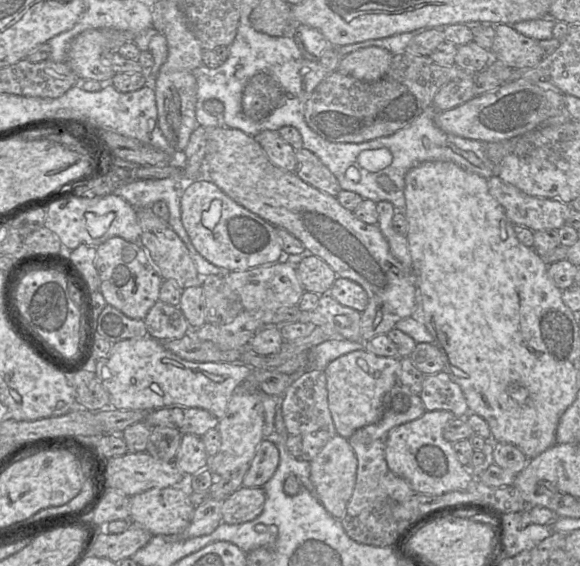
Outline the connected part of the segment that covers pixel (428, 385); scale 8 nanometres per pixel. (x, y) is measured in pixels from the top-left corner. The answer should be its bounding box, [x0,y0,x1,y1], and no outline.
[419,371,469,419]

